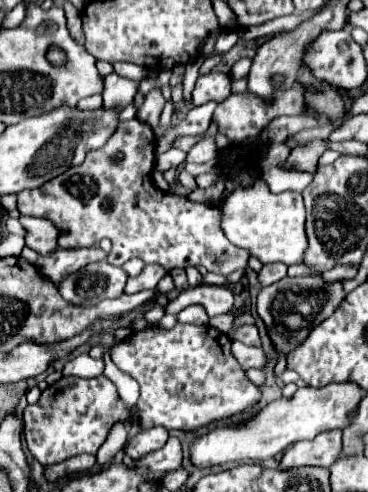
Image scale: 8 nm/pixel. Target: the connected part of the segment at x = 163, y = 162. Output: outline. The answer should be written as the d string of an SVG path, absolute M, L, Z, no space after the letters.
M169 149L167 153L163 153L163 155L157 157L157 163L155 163L157 171L167 171L169 167L177 167L177 165L185 163L185 157L187 157L185 151L181 151L181 149Z

